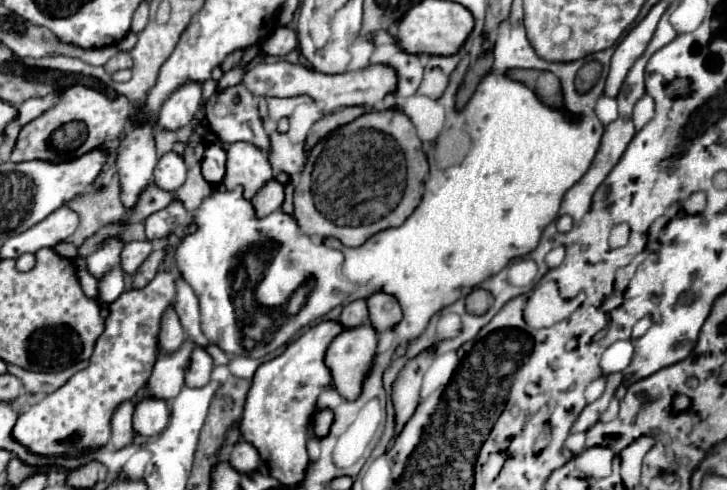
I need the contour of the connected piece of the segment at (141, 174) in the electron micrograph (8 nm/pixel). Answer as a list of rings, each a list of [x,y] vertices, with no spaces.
[[[147,124],[147,126],[127,128],[117,154],[121,202],[127,210],[137,206],[141,192],[153,182],[151,174],[157,166],[157,160],[159,158],[155,154],[153,126]]]

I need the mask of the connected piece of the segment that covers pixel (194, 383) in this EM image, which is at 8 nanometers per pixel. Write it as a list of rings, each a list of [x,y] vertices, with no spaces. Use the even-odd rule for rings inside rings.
[[[197,346],[191,354],[191,360],[189,360],[189,366],[185,372],[185,384],[191,388],[205,386],[209,382],[211,370],[213,370],[213,360],[211,360],[209,352],[205,348]]]

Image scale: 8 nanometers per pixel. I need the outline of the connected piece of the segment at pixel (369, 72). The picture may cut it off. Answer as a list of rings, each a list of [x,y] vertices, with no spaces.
[[[275,62],[275,64],[259,64],[253,70],[245,72],[243,84],[257,96],[299,96],[307,94],[317,102],[325,104],[325,110],[333,110],[337,106],[375,106],[387,94],[397,90],[397,72],[387,64],[369,64],[363,70],[325,76],[315,74],[305,66],[293,66],[289,62]]]

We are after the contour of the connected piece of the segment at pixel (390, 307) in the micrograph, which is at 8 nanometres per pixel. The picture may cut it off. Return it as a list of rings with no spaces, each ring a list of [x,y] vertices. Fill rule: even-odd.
[[[377,292],[367,300],[367,308],[369,308],[369,320],[371,326],[375,328],[377,334],[395,328],[401,322],[401,308],[397,304],[397,300],[389,294]]]

